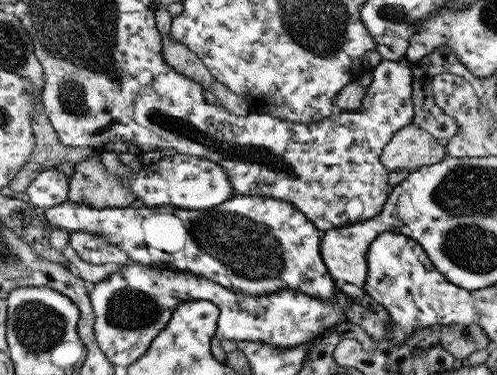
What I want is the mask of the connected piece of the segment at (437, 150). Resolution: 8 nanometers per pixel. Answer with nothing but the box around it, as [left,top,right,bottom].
[382,123,446,174]

